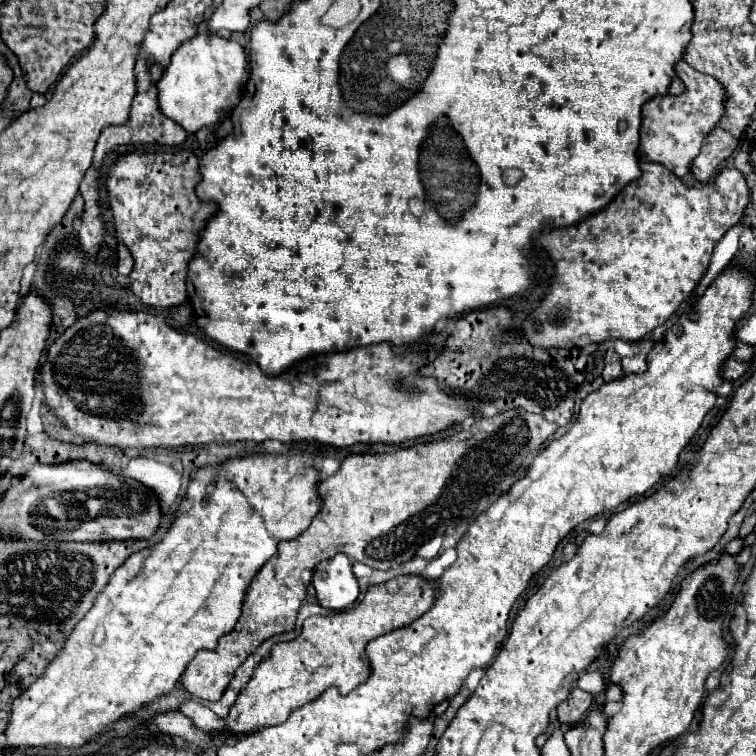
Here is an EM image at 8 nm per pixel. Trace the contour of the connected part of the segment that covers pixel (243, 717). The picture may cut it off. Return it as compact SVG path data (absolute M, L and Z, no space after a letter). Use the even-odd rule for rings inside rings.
M402 574L384 584L370 586L358 606L334 612L330 616L310 616L304 620L298 638L274 644L270 656L258 664L254 676L242 688L226 720L214 718L214 712L210 708L194 700L184 700L180 704L180 712L204 732L230 730L234 734L250 734L256 728L284 722L296 708L316 700L330 686L336 686L340 694L348 694L364 680L368 680L370 664L366 644L372 638L382 636L384 632L414 622L428 608L432 608L436 592L438 582L420 578L418 574Z

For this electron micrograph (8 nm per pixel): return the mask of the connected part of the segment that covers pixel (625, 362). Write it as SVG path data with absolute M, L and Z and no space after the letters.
M636 344L634 346L634 354L622 358L622 370L624 374L640 374L646 370L646 350Z

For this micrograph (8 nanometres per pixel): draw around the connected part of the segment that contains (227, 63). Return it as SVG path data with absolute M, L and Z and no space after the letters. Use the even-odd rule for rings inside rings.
M200 32L192 40L186 40L172 54L172 62L156 84L158 104L164 116L178 122L182 128L186 128L186 132L196 132L230 116L240 100L246 82L248 66L244 48L236 40L226 40L210 32Z

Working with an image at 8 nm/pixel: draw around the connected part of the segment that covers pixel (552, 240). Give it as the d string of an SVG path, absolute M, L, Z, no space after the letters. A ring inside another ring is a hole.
M642 164L642 176L638 180L632 180L630 184L626 184L626 188L600 212L572 224L572 226L566 226L566 228L548 228L540 232L538 236L538 244L550 252L550 258L554 262L554 268L556 268L556 276L554 276L554 282L550 286L550 294L544 298L544 302L532 312L532 318L528 322L522 324L522 332L524 336L528 336L530 344L534 346L544 346L544 348L582 348L590 342L606 342L606 340L626 340L626 342L636 342L636 340L642 340L646 336L650 336L658 326L664 326L666 320L692 296L692 292L696 290L696 286L700 284L704 272L708 270L708 264L710 264L710 258L712 258L712 252L716 248L716 244L720 242L720 238L742 218L744 214L744 208L748 204L748 198L750 198L750 192L748 192L748 186L746 186L746 180L744 176L736 170L736 168L724 168L716 180L712 184L706 184L702 188L694 188L694 186L686 186L678 176L672 176L672 172L668 172L664 166L660 164Z

